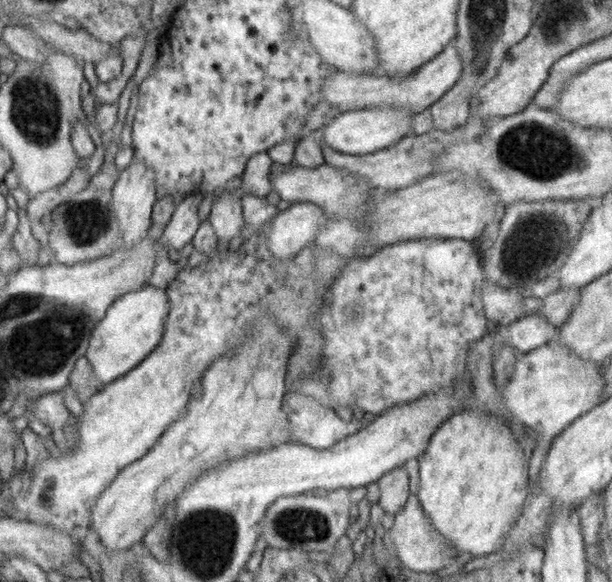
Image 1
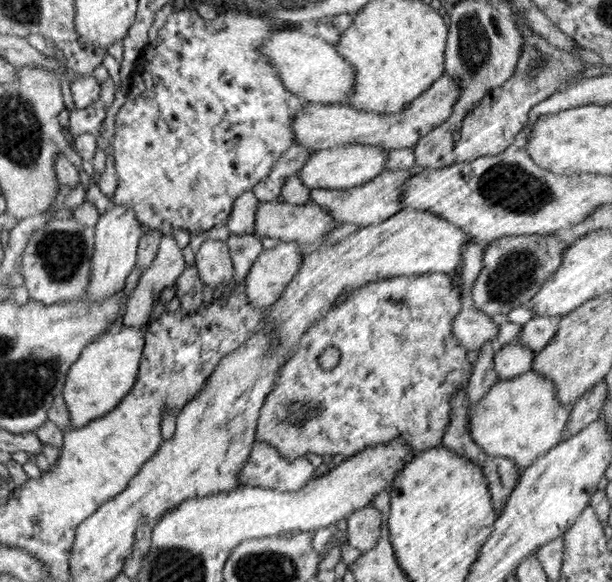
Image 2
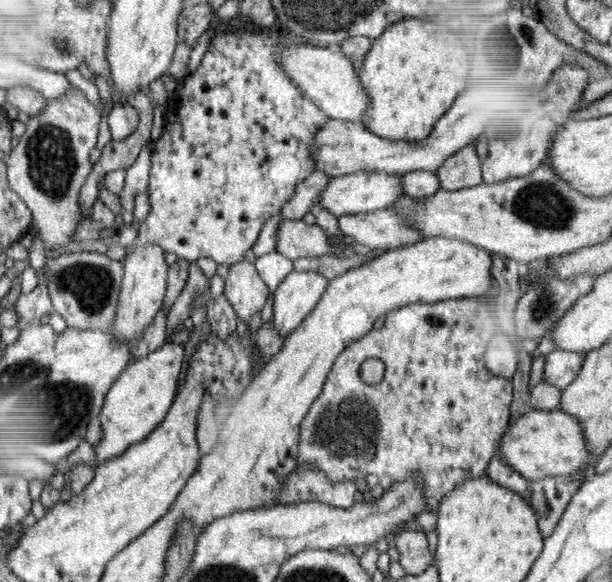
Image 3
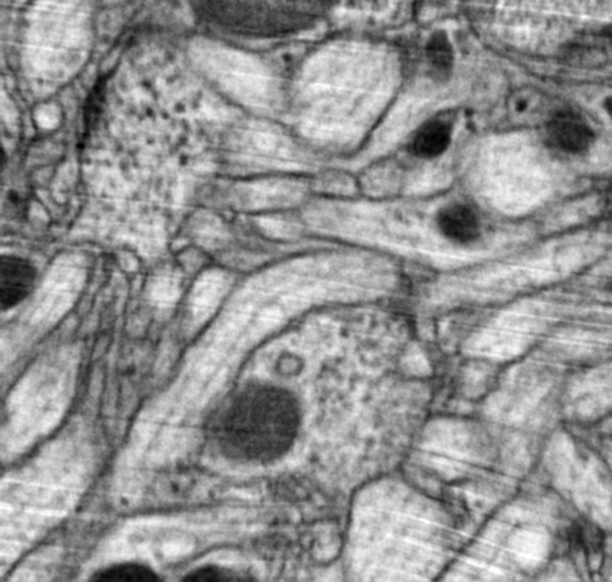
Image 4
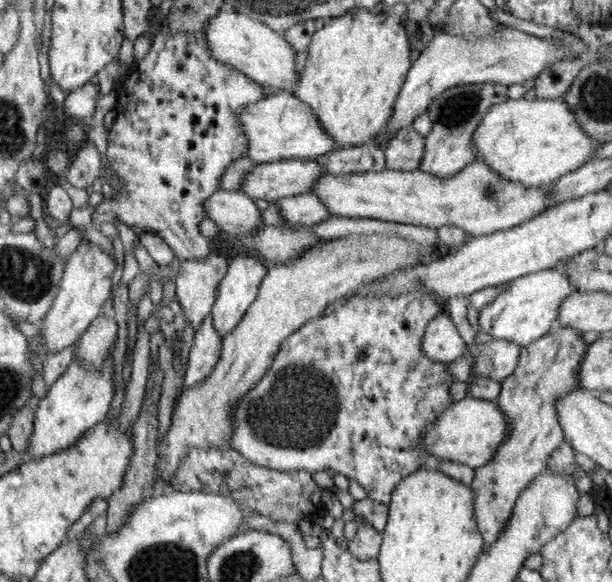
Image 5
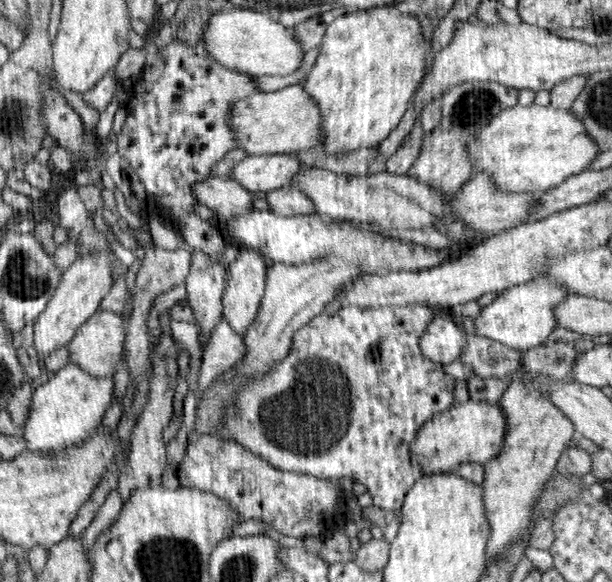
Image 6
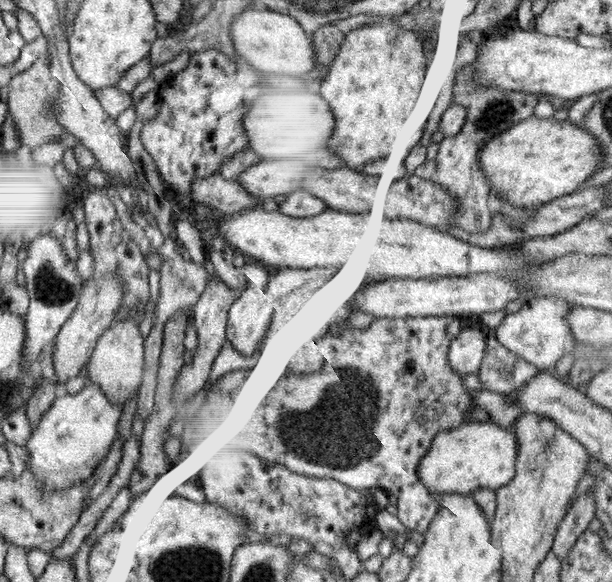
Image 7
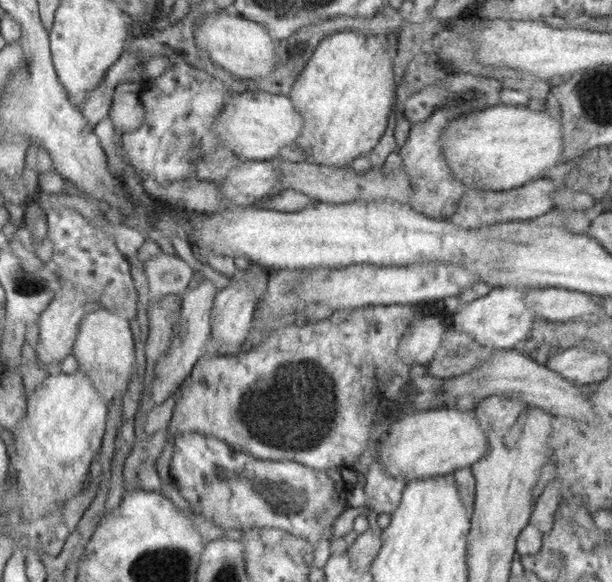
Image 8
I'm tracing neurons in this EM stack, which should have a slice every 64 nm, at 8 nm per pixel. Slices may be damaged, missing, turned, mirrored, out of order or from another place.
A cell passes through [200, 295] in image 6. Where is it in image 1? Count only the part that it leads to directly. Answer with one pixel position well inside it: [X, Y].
[227, 217]

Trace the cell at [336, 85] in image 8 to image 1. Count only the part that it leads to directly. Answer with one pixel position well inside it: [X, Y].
[412, 4]

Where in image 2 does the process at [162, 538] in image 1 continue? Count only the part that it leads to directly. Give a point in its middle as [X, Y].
[133, 566]

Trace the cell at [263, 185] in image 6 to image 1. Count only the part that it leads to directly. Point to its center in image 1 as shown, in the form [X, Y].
[370, 130]

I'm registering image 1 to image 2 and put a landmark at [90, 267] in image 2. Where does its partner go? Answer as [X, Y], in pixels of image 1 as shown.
[107, 232]

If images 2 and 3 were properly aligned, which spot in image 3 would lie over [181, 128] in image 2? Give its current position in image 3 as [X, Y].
[219, 152]

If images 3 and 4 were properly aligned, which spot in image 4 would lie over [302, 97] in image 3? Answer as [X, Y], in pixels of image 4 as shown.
[228, 97]

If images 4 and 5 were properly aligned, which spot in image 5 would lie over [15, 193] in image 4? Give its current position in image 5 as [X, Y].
[36, 179]

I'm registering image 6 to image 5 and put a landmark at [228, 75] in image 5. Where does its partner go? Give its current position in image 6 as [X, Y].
[238, 73]

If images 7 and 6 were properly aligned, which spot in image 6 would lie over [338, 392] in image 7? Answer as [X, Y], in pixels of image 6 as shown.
[302, 371]

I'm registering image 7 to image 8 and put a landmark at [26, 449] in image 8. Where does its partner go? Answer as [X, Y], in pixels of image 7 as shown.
[28, 455]

